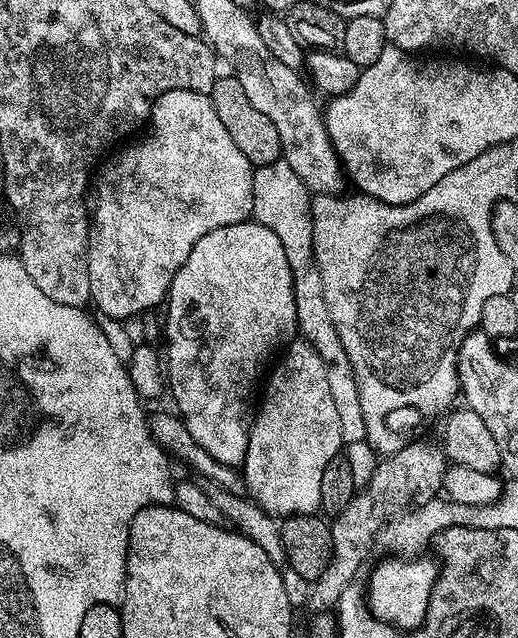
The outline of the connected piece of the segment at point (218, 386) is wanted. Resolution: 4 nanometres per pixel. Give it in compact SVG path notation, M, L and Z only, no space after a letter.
M249 218L238 222L234 226L222 226L218 230L210 230L210 234L206 234L203 238L198 238L198 242L194 242L194 250L190 250L190 258L186 258L186 262L182 262L182 266L178 270L178 274L174 274L174 282L168 288L166 297L166 309L168 308L168 356L166 352L166 384L170 389L170 396L172 392L172 400L176 403L175 411L178 413L181 420L183 420L186 430L190 430L190 438L194 438L194 442L198 442L198 446L202 446L202 450L207 450L210 458L218 458L218 462L222 462L226 466L234 469L239 469L246 458L246 446L248 445L248 430L250 427L250 408L248 412L248 395L252 392L252 387L256 384L256 379L265 371L264 363L268 359L273 359L272 351L283 349L289 342L297 339L298 329L296 327L296 307L294 306L294 282L292 281L292 271L290 270L290 262L286 262L286 250L282 250L282 242L278 239L278 234L274 234L274 230L270 230L266 226L257 224L255 220Z

